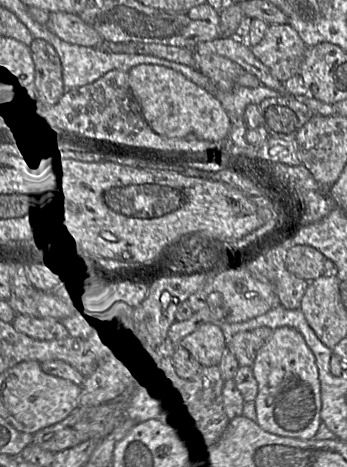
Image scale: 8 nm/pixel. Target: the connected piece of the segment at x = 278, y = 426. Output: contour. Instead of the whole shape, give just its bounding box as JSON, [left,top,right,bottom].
[251,327,321,439]

